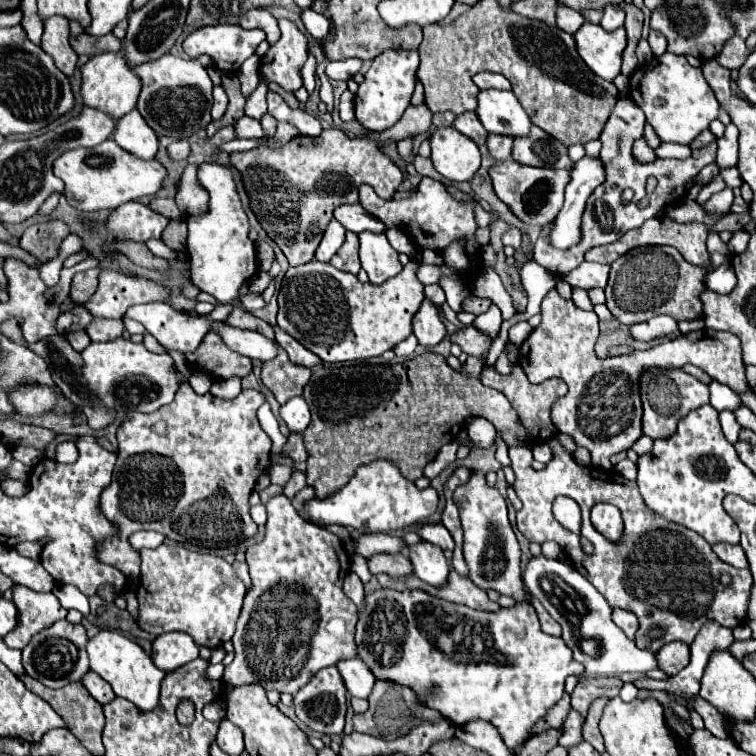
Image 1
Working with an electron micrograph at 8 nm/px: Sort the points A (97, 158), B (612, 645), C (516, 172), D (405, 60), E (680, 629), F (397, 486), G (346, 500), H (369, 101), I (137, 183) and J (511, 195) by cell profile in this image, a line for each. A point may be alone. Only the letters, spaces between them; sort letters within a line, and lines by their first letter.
A I
B
C J
D H
E
F G

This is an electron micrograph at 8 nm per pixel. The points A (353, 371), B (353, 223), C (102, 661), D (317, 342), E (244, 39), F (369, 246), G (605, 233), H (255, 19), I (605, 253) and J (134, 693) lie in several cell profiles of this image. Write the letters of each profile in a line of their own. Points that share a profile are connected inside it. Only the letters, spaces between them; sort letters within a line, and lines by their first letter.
A
B
C J
D
E
F
G
H
I

